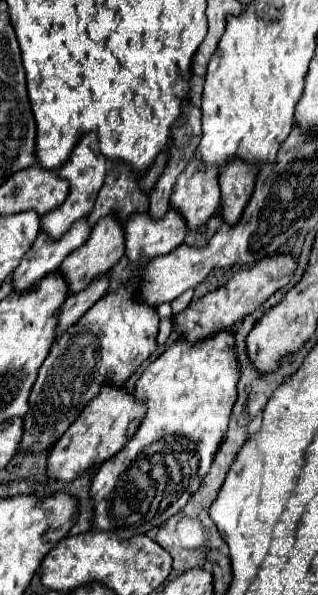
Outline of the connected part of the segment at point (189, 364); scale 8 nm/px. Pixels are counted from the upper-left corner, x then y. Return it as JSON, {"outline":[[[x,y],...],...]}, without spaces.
{"outline":[[[219,330],[195,344],[175,340],[145,368],[133,394],[147,402],[147,414],[125,448],[103,462],[93,478],[97,530],[113,530],[119,538],[147,534],[187,504],[227,432],[239,372],[233,330]]]}

